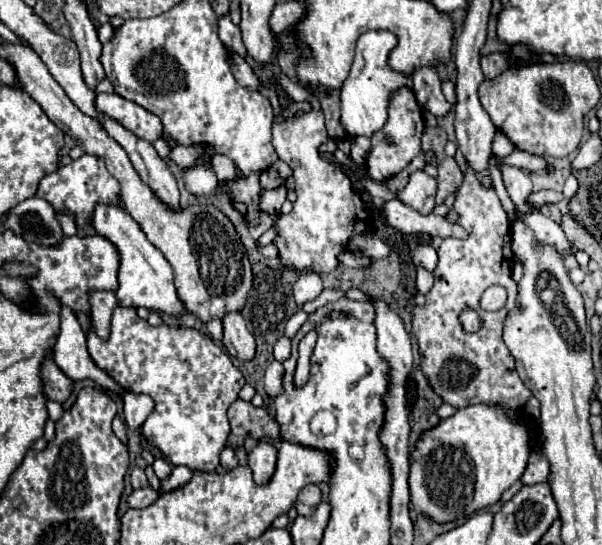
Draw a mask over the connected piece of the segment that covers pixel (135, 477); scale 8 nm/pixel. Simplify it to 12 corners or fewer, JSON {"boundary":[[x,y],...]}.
{"boundary":[[132,468],[130,482],[134,488],[148,486],[144,470]]}

